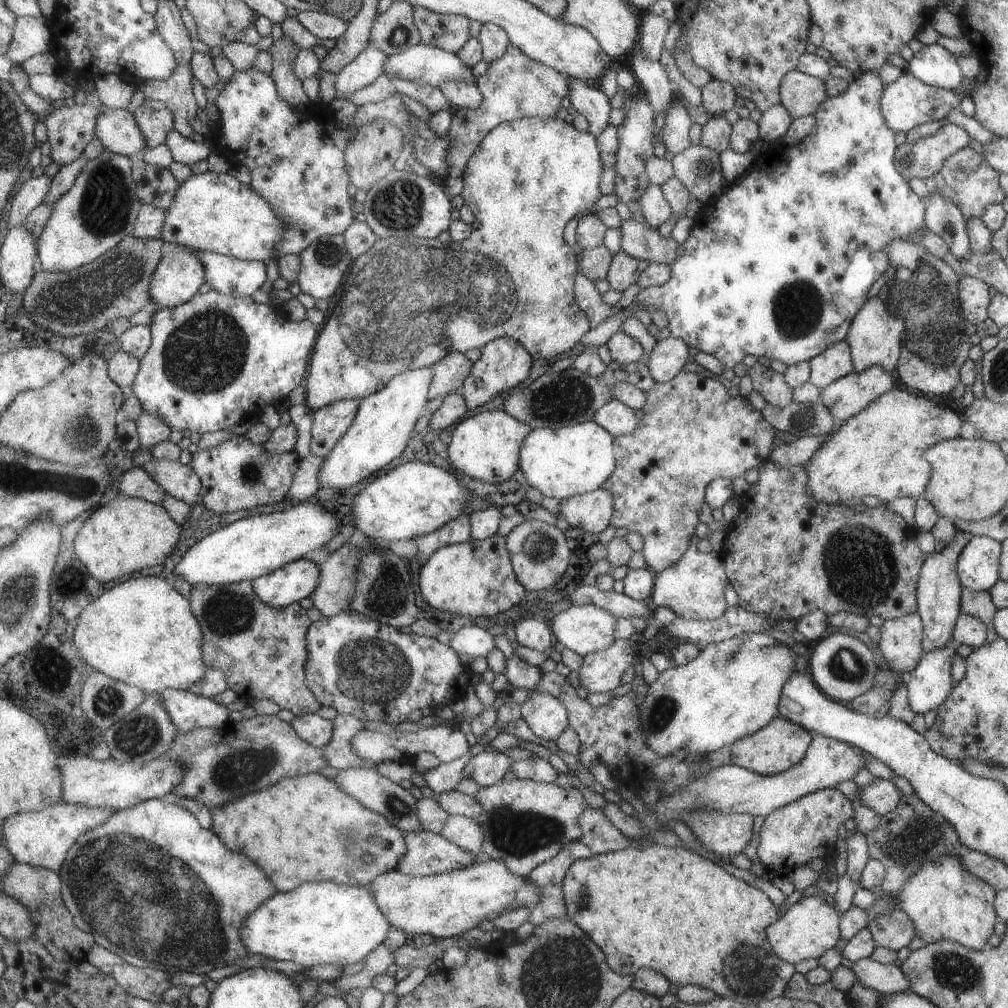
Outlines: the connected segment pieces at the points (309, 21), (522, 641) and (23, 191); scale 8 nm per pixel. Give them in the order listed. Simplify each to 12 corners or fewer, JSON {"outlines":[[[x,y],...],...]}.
{"outlines":[[[300,11],[297,19],[320,40],[337,41],[347,21],[319,11]],[[535,616],[514,624],[514,644],[545,652],[554,646],[549,623]],[[31,177],[12,198],[8,229],[44,202],[53,179]]]}

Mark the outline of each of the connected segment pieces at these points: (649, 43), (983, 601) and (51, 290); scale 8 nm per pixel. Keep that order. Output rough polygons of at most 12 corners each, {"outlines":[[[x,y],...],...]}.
{"outlines":[[[650,10],[639,31],[643,54],[657,61],[663,36],[670,25]],[[988,591],[961,594],[960,612],[985,624],[984,644],[997,638],[992,620],[997,610]],[[126,236],[67,272],[39,268],[25,312],[61,336],[152,306],[168,251]]]}

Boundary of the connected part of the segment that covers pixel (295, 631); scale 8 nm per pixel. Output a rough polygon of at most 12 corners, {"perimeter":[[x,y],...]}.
{"perimeter":[[253,581],[199,583],[203,656],[241,699],[295,715],[323,704],[306,679],[307,610]]}

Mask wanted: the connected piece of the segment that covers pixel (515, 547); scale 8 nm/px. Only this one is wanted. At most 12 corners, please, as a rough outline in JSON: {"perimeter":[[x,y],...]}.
{"perimeter":[[524,519],[504,539],[518,583],[547,590],[572,552],[553,525]]}

